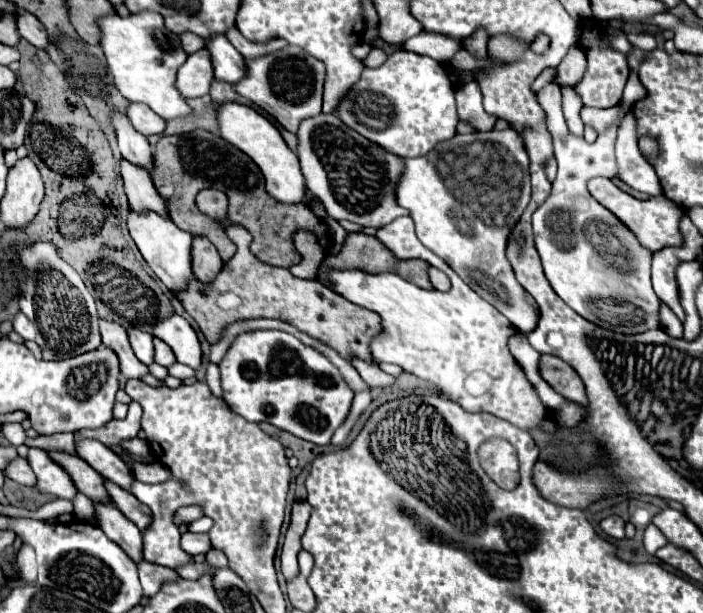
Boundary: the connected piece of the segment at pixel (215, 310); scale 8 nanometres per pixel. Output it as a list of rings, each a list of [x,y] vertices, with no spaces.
[[[231,225],[227,227],[227,235],[237,245],[237,253],[231,261],[223,265],[215,281],[201,283],[197,279],[191,279],[187,281],[185,289],[171,291],[173,297],[177,297],[179,303],[185,307],[185,311],[197,321],[199,329],[203,331],[209,343],[217,341],[225,325],[233,321],[271,317],[271,319],[287,321],[299,327],[301,331],[309,333],[311,337],[317,337],[319,341],[335,347],[341,353],[341,357],[347,361],[351,353],[371,361],[369,343],[381,331],[381,319],[373,311],[359,309],[359,305],[353,305],[341,295],[335,295],[329,287],[313,279],[317,275],[321,261],[325,259],[325,253],[313,231],[295,231],[293,243],[299,249],[303,261],[299,265],[293,265],[291,269],[271,267],[261,263],[257,257],[253,257],[253,253],[249,251],[252,236],[247,233],[247,229],[241,229],[239,225]]]

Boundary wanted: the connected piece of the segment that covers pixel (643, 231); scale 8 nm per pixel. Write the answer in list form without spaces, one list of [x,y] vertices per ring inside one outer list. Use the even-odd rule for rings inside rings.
[[[593,177],[587,181],[587,189],[591,193],[591,197],[595,201],[599,201],[601,205],[605,205],[611,213],[617,213],[615,217],[619,217],[619,221],[623,221],[623,225],[627,225],[627,229],[631,229],[631,233],[635,233],[637,241],[649,249],[651,253],[657,253],[659,249],[666,246],[681,246],[683,238],[679,230],[679,222],[683,215],[683,209],[679,209],[679,205],[675,205],[673,201],[667,201],[667,197],[657,195],[645,201],[639,201],[631,195],[627,195],[625,191],[621,191],[611,179],[607,177]]]

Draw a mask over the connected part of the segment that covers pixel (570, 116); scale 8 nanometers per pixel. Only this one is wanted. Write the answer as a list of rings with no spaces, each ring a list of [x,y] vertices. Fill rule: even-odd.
[[[563,87],[563,113],[565,113],[565,121],[569,125],[569,129],[575,133],[575,135],[584,134],[584,123],[579,117],[579,111],[581,111],[581,99],[577,93],[571,91],[573,87]]]

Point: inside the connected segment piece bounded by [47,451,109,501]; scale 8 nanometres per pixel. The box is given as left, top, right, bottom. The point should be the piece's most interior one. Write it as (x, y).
(87, 480)

